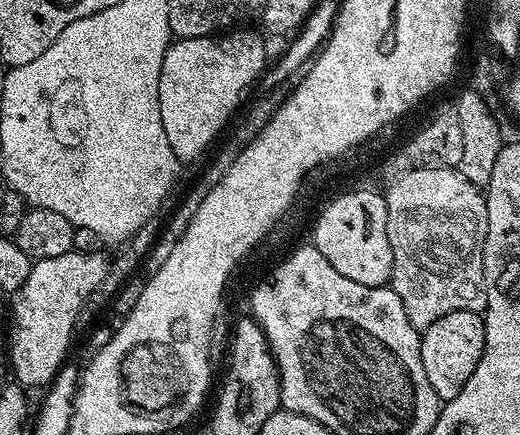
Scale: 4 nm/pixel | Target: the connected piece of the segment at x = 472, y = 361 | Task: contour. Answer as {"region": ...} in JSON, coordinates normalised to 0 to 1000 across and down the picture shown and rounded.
{"region":[[[904,713],[860,717],[860,726],[844,726],[837,745],[815,759],[810,772],[813,855],[821,855],[821,876],[829,892],[837,892],[850,926],[867,922],[883,910],[883,901],[890,901],[890,883],[906,874],[906,855],[913,855],[931,807],[933,733]]]}

